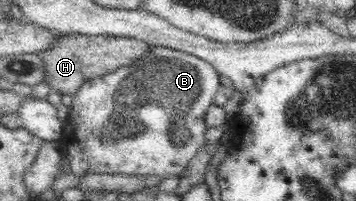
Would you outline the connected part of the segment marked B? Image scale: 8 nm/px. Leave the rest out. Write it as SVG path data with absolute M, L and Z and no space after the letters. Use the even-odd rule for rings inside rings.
M157 46L133 65L85 81L79 92L72 96L70 115L65 120L71 134L58 140L66 157L66 164L60 163L59 171L64 172L67 168L77 179L95 173L157 175L161 180L179 177L195 152L207 144L205 133L208 126L204 115L213 105L217 89L221 86L219 76L211 64L197 56Z

